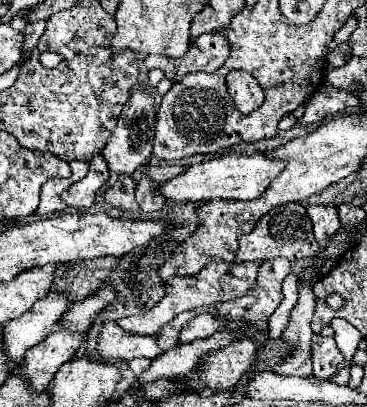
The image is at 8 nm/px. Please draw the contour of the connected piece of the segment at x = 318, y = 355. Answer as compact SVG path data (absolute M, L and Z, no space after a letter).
M323 336L313 338L311 360L313 360L313 376L317 376L321 380L327 380L337 370L347 366L341 352L335 346L335 340L333 338L323 338Z

